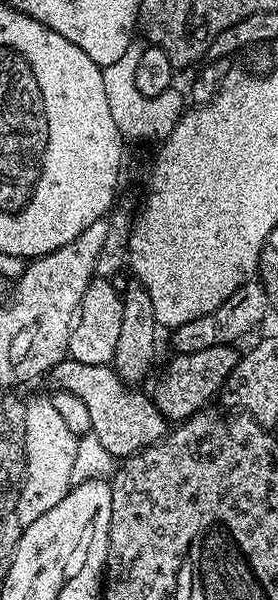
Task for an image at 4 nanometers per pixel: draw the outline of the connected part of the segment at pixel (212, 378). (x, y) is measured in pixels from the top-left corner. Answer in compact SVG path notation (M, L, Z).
M237 345L204 348L204 352L191 354L175 353L174 359L166 366L158 387L152 390L152 397L156 408L171 423L185 422L193 414L199 413L211 405L210 402L222 393L222 386L232 376L232 368L236 368L240 357Z

